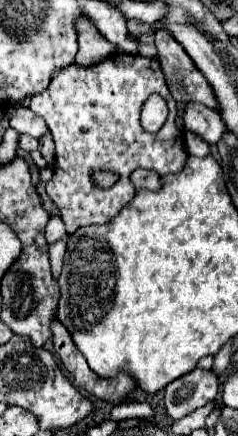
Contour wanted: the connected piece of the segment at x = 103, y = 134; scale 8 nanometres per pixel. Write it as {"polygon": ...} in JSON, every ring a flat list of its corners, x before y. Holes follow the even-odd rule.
{"polygon":[[117,53,117,55,109,55,105,61,101,61,97,65,91,65,91,67,69,65,51,79,51,83,45,91,33,95,29,107,31,107,33,113,37,113,45,119,45,123,47,123,51,135,53,135,53,141,55,141,53,179,47,183,47,195,57,205,59,217,65,223,67,235,73,235,79,227,109,223,137,193,137,189,133,187,133,183,129,179,129,175,135,169,153,169,161,175,179,173,183,169,187,157,189,157,187,149,185,149,183,133,175,127,175,117,177,117,175,99,171,97,171,93,165,85,165,77,163,77,163,71,161,71,157,59],[153,93,161,95,167,101,169,117,157,133,147,133,147,131,143,131,143,127,139,123,139,113,141,113,141,105],[93,167,115,171,121,177,111,189,99,189,91,181,91,169]]}

